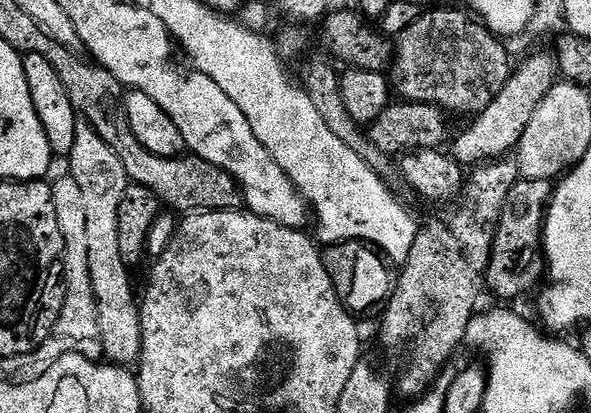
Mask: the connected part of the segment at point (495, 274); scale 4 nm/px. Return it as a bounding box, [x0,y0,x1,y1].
[486,179,554,301]

